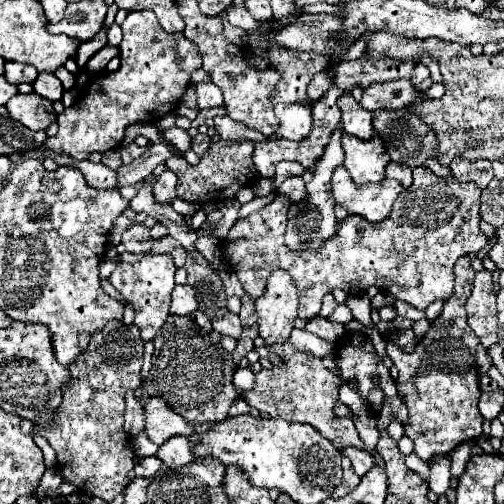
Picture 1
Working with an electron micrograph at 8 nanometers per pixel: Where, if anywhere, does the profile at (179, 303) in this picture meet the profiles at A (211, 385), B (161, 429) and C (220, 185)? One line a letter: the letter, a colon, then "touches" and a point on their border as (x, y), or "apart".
A: touches (179, 314)
B: apart
C: apart

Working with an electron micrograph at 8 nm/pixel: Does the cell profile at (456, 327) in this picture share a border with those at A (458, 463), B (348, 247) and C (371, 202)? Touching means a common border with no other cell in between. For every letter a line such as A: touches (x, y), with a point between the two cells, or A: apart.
A: touches (460, 443)
B: touches (453, 277)
C: apart

